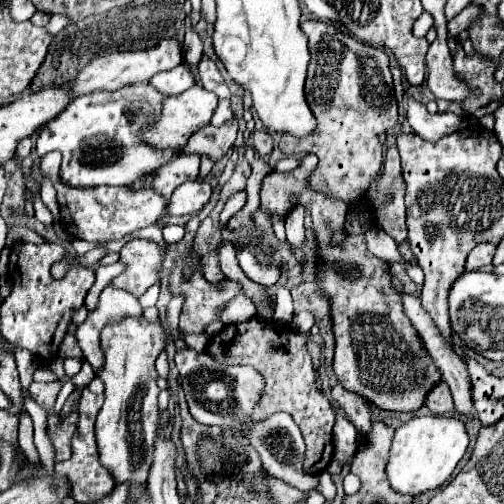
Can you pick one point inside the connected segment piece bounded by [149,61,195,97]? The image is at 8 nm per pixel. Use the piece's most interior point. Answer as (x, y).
(180, 78)

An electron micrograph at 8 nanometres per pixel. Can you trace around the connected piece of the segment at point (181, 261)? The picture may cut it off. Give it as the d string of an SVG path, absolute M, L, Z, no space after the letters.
M191 245L185 253L181 253L177 259L175 259L175 267L171 271L171 277L169 277L169 289L173 295L181 295L185 301L183 301L183 309L181 309L181 319L179 319L179 329L181 329L181 335L201 335L205 333L205 327L213 321L219 321L219 313L223 311L223 307L227 305L227 301L231 301L233 297L245 293L245 289L237 283L237 281L231 281L231 279L223 279L219 283L211 283L205 279L205 275L201 273L201 269L197 269L191 277L185 279L183 275L183 269L185 265L189 265L191 259L197 259L199 261L199 267L201 267L201 253Z

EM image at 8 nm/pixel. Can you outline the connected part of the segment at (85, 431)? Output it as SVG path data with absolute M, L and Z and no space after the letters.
M87 389L87 393L83 395L83 401L81 401L77 433L73 437L73 457L65 463L55 465L57 473L65 473L73 481L73 499L77 503L87 503L87 501L93 501L97 497L103 497L105 493L109 493L115 487L113 475L99 461L99 447L97 447L97 441L95 441L95 420L104 399L104 394L96 395Z

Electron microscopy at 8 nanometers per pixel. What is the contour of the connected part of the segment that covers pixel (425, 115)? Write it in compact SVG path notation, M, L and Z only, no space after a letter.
M409 99L407 109L407 121L413 127L417 135L421 135L425 141L439 141L445 135L451 135L455 131L461 131L465 127L465 117L455 113L429 113L423 103Z

